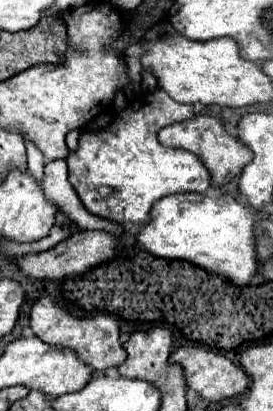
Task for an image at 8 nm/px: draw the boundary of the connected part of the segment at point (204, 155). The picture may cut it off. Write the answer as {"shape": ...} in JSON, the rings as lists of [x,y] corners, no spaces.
{"shape":[[[197,115],[189,121],[181,121],[181,123],[163,127],[159,131],[159,143],[165,147],[175,147],[175,149],[185,149],[185,151],[195,153],[201,159],[201,163],[207,167],[213,187],[227,185],[233,177],[237,177],[243,171],[243,167],[247,163],[251,163],[251,157],[253,157],[249,147],[245,147],[241,141],[237,141],[235,135],[229,135],[223,129],[221,121],[215,117],[209,117],[209,115]]]}

